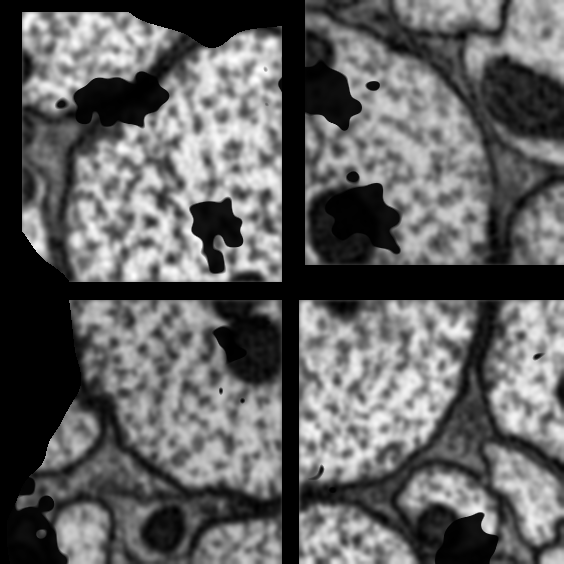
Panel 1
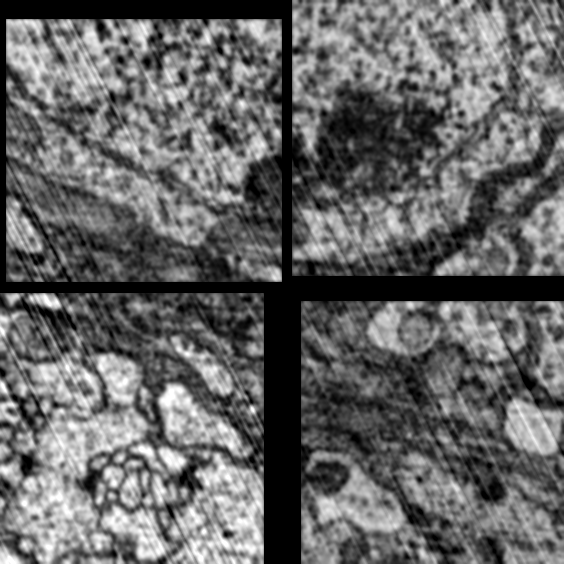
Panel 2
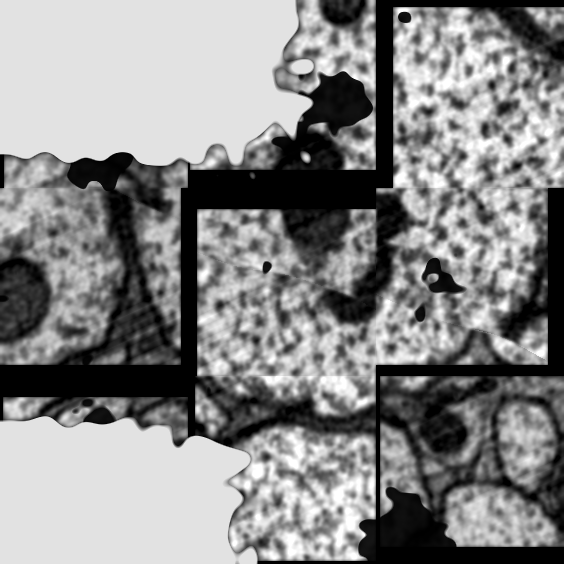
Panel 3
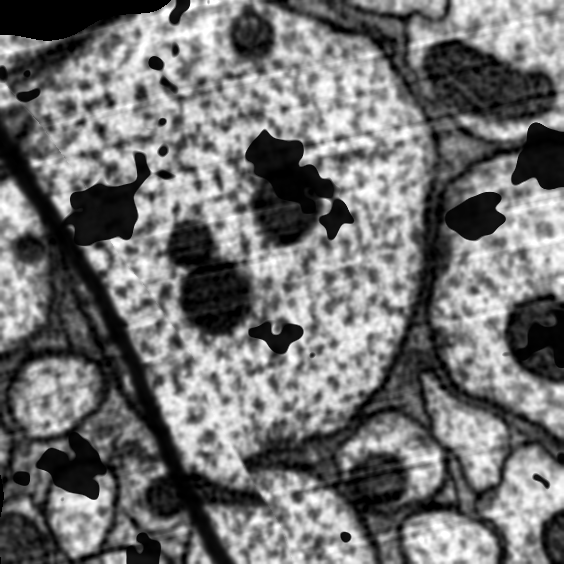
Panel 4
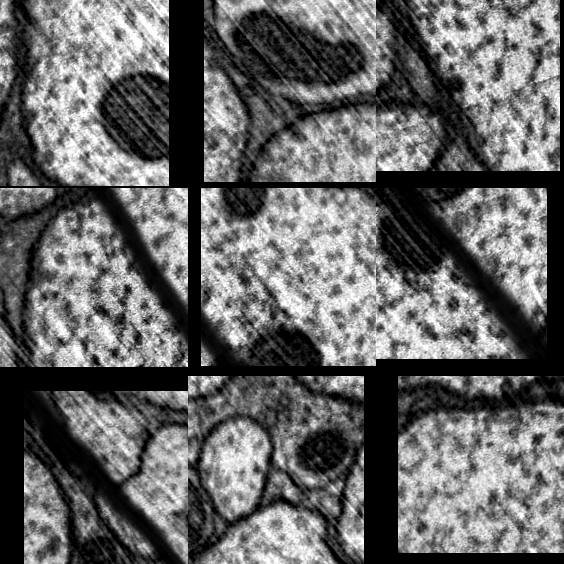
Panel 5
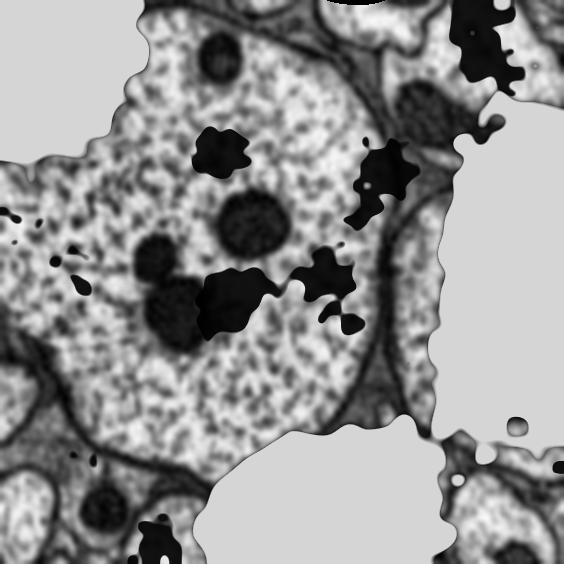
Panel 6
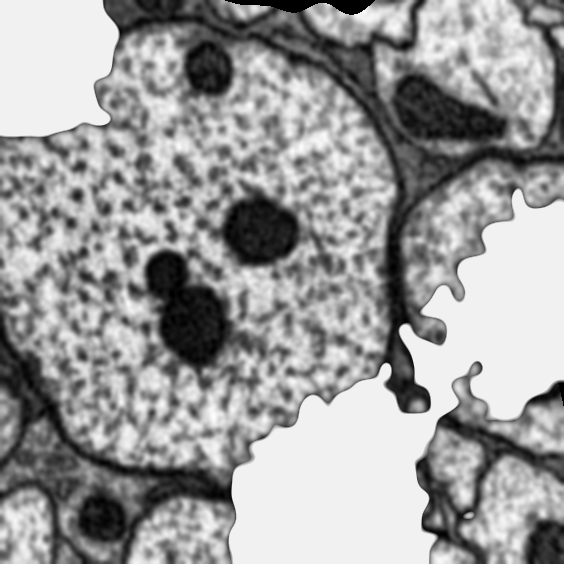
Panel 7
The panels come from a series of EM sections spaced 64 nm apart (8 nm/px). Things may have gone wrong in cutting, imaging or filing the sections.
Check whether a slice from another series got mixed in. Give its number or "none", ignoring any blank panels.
2

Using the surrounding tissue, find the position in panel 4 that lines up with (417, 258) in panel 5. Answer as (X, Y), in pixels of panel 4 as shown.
(216, 317)

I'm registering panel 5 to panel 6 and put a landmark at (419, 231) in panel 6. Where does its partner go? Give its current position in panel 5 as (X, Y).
(270, 160)

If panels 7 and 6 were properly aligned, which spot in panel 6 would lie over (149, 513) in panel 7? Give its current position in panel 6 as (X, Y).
(147, 505)

